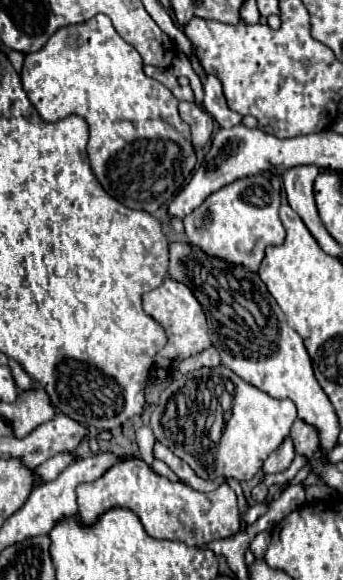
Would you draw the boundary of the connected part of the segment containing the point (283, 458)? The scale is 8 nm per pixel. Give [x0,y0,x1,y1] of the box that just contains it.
[263,439,295,473]

